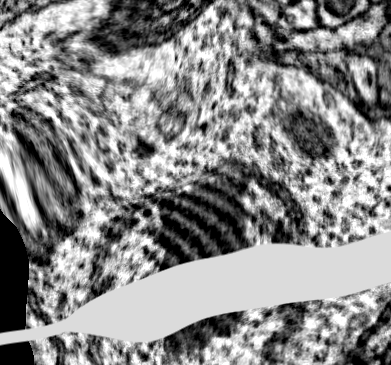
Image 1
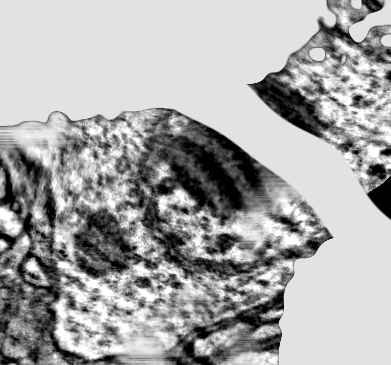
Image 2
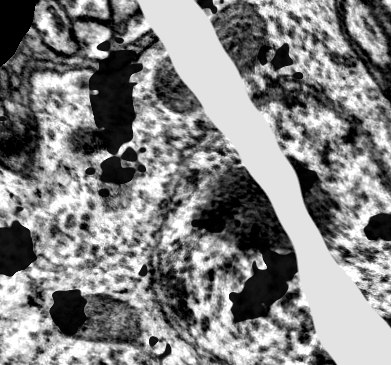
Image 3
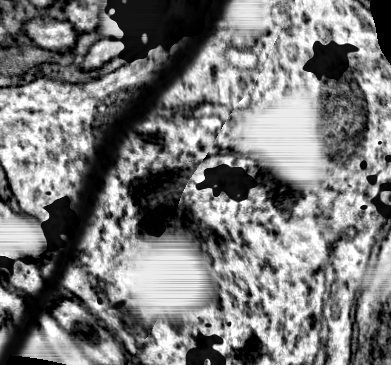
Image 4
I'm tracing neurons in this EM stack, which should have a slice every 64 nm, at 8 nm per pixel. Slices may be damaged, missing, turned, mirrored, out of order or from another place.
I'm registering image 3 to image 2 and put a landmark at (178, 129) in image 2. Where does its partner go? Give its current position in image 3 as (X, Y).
(191, 206)

